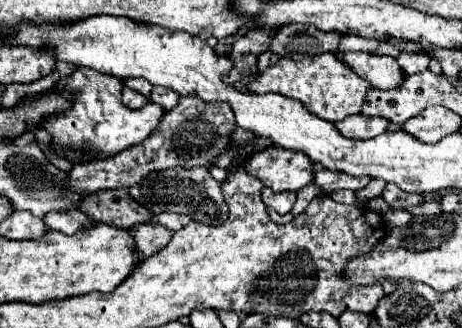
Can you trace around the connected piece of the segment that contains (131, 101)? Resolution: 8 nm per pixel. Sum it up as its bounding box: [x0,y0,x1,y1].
[122,88,148,110]

